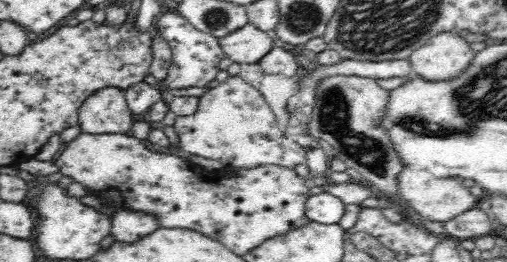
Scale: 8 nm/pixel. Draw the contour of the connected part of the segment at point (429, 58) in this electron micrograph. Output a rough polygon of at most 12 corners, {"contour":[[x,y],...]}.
{"contour":[[458,33],[430,38],[408,58],[412,76],[459,78],[475,55]]}

